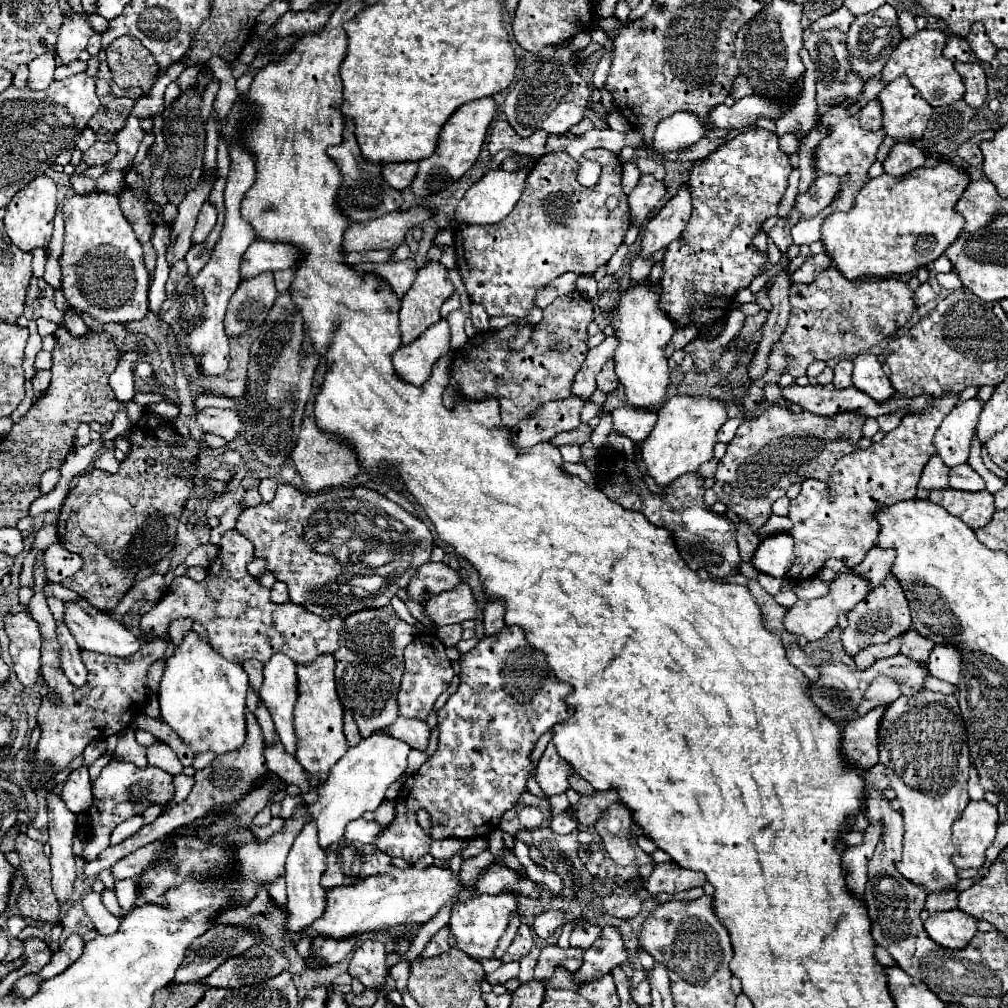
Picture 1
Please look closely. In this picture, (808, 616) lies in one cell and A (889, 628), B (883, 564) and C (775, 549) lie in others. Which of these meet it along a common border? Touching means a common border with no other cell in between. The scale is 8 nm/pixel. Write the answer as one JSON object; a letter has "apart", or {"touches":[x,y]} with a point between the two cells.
{"A":{"touches":[859,601]},"B":{"touches":[861,577]},"C":"apart"}

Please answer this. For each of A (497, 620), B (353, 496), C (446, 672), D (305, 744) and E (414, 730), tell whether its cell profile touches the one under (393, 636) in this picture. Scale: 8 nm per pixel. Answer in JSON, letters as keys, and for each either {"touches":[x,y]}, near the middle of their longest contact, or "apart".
{"A":"apart","B":{"touches":[367,609]},"C":{"touches":[403,672]},"D":{"touches":[335,683]},"E":{"touches":[389,724]}}

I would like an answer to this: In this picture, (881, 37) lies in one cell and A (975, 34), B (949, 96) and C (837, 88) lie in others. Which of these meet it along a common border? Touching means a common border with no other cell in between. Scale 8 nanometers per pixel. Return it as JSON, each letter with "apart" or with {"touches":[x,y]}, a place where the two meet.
{"A":"apart","B":{"touches":[890,55]},"C":{"touches":[849,62]}}

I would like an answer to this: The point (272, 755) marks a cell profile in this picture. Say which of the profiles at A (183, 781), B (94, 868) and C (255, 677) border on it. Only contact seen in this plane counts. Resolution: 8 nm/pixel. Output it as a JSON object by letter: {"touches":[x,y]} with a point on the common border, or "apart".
{"A":"apart","B":{"touches":[265,759]},"C":"apart"}

